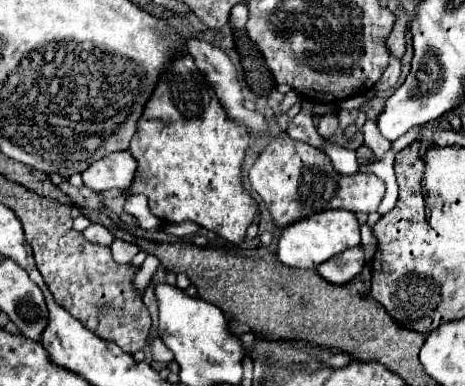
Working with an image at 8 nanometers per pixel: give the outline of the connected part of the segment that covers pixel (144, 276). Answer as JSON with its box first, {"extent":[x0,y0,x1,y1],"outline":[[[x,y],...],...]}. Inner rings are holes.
{"extent":[136,256,160,292],"outline":[[[146,256],[144,264],[140,266],[138,276],[136,276],[136,284],[138,284],[138,290],[140,290],[140,292],[146,290],[146,286],[148,286],[148,282],[150,282],[152,274],[154,274],[156,268],[158,268],[158,264],[160,264],[160,260],[158,260],[156,256]]]}

